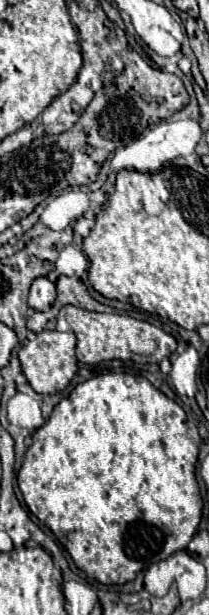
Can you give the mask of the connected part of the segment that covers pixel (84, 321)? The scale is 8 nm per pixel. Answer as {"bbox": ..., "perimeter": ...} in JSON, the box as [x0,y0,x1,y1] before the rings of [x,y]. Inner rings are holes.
{"bbox":[57,305,175,365],"perimeter":[[[65,305],[57,315],[59,331],[73,331],[77,335],[77,359],[81,363],[93,365],[107,359],[129,359],[135,363],[161,363],[175,353],[175,339],[163,329],[153,327],[147,321],[133,319],[119,313],[93,313],[73,305]]]}

